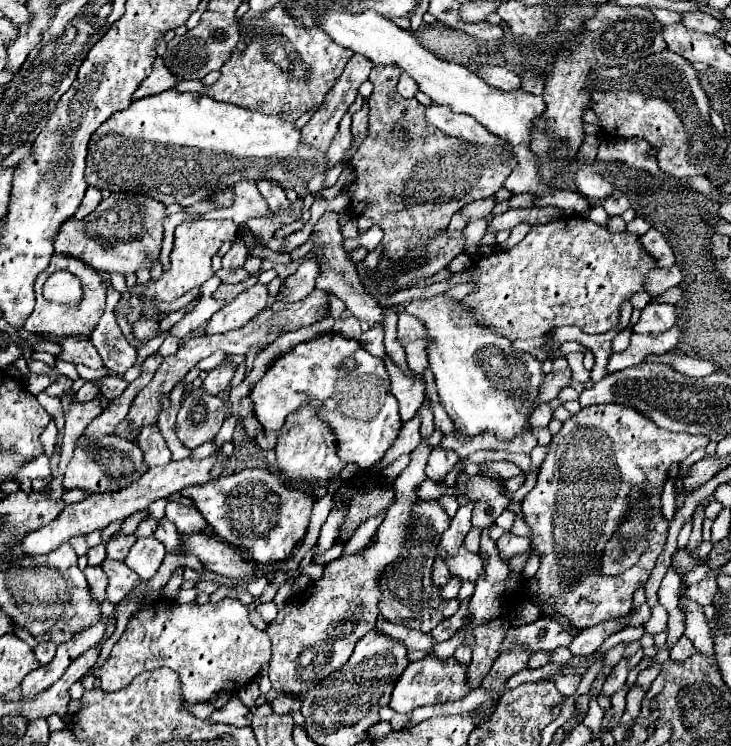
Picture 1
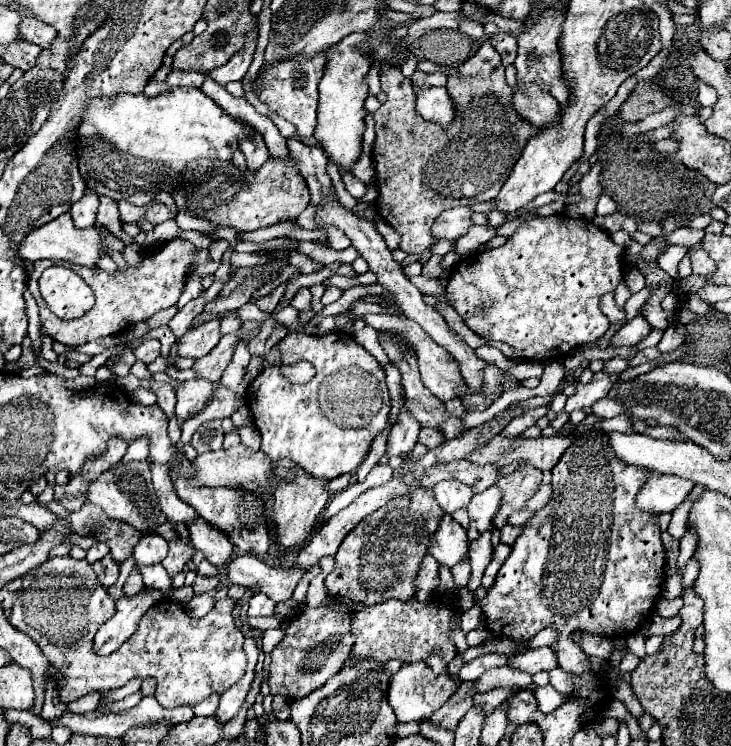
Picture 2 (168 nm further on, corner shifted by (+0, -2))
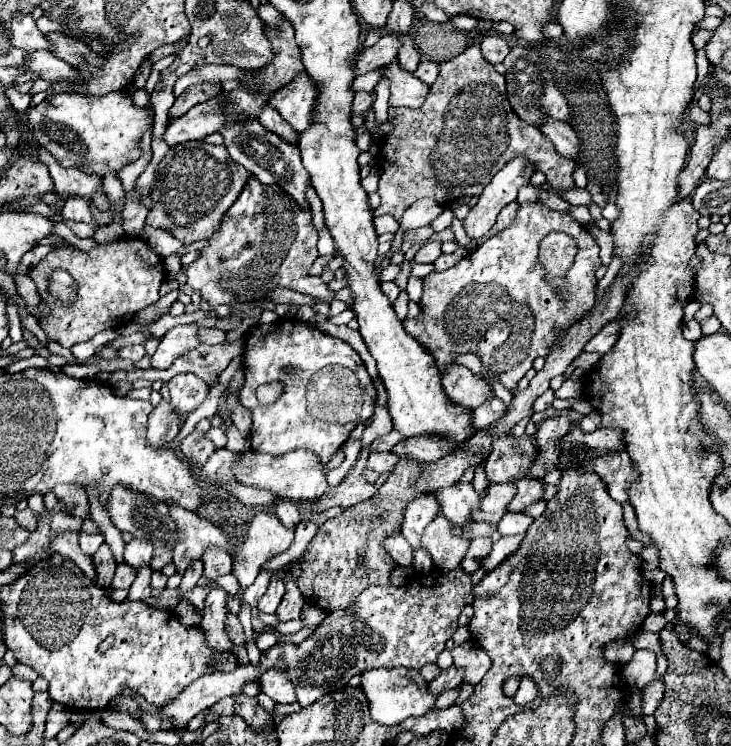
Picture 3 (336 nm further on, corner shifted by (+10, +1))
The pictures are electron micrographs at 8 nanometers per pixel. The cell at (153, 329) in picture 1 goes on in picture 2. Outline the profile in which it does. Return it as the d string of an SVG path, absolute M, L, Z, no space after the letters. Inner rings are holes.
M146 338L136 350L134 350L134 356L144 362L144 364L150 364L152 360L156 360L160 356L160 342L154 340L154 338Z

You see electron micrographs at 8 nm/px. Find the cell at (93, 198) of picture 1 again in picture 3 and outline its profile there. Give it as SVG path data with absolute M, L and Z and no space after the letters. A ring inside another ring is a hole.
M68 197L66 203L64 203L64 207L62 207L62 217L70 219L70 221L84 221L84 223L92 225L94 229L98 227L96 221L92 219L88 201L84 197Z

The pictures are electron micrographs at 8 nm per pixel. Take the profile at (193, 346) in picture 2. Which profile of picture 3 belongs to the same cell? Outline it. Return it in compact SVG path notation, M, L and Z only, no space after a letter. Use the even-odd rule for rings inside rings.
M178 325L172 331L168 331L162 337L156 353L152 355L152 367L154 369L170 369L170 365L174 363L176 357L180 357L200 345L196 333L198 333L196 325Z

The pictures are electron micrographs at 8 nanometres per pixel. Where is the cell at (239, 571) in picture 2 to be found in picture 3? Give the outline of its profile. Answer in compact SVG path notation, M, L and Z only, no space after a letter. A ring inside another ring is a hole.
M274 577L274 581L270 581L270 589L268 589L268 591L264 593L264 597L258 601L258 609L264 611L264 613L274 613L276 607L280 605L284 593L286 593L284 583Z

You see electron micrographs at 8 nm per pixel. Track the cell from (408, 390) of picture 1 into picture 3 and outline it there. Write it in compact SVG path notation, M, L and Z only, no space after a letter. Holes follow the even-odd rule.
M370 453L368 457L368 469L376 471L378 475L386 473L386 471L392 471L394 465L398 463L398 457L394 457L394 453Z

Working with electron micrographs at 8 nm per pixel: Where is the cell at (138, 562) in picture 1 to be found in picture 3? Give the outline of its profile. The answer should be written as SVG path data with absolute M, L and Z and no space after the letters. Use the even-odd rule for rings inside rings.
M132 539L130 543L126 543L124 563L128 563L134 569L140 569L140 567L148 565L150 559L152 559L152 545L150 545L150 541Z

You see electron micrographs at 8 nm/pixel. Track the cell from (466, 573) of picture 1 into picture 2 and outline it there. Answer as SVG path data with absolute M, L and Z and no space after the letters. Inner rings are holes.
M444 514L440 520L440 528L430 542L428 554L432 554L442 566L456 566L468 556L468 536L466 528L462 528L450 514Z

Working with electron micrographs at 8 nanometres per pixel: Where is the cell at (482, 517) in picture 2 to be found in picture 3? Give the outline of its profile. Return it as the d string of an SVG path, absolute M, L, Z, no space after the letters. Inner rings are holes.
M512 483L490 485L486 495L480 499L480 509L474 511L474 519L496 525L504 517L506 507L514 495L516 495L516 487Z

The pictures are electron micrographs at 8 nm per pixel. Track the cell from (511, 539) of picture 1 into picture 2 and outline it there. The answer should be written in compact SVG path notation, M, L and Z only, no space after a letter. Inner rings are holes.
M506 524L502 530L500 530L500 534L502 534L502 542L504 544L508 544L508 546L512 546L514 544L514 540L516 540L516 536L520 534L520 526L510 526L510 524Z

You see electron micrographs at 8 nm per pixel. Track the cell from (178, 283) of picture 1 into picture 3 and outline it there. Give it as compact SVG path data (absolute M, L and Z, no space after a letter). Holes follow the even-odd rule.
M120 239L110 245L96 245L90 251L76 247L54 249L32 271L32 281L38 287L40 297L50 309L50 317L40 319L42 329L62 347L72 347L82 341L90 341L96 333L112 327L120 327L132 319L132 315L160 299L158 285L162 285L166 273L162 259L142 239ZM54 269L66 269L76 281L76 301L62 305L62 301L50 297L48 281Z

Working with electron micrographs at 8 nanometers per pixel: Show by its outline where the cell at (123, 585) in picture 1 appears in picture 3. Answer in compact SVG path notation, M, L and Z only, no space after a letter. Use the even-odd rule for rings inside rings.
M118 563L116 573L114 573L112 587L114 589L130 589L130 585L134 583L134 577L136 577L136 569L132 569L126 563Z

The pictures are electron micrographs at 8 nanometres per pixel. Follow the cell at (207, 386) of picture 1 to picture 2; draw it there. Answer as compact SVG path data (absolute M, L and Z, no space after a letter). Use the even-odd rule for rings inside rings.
M188 380L176 390L176 418L186 420L202 412L214 394L214 384L210 380Z

